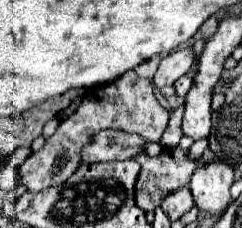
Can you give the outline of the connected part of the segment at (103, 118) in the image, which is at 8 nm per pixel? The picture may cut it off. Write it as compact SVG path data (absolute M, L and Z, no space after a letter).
M129 70L115 82L99 86L99 98L93 94L87 94L81 100L77 110L59 124L57 132L45 142L45 146L39 152L33 152L25 160L25 164L17 168L19 182L29 192L39 192L39 190L67 182L67 178L71 178L71 174L75 174L77 166L81 164L79 154L83 146L91 142L95 132L109 128L117 129L123 132L135 132L147 138L149 142L159 142L167 124L169 124L169 112L157 102L151 80L141 78L135 70Z

